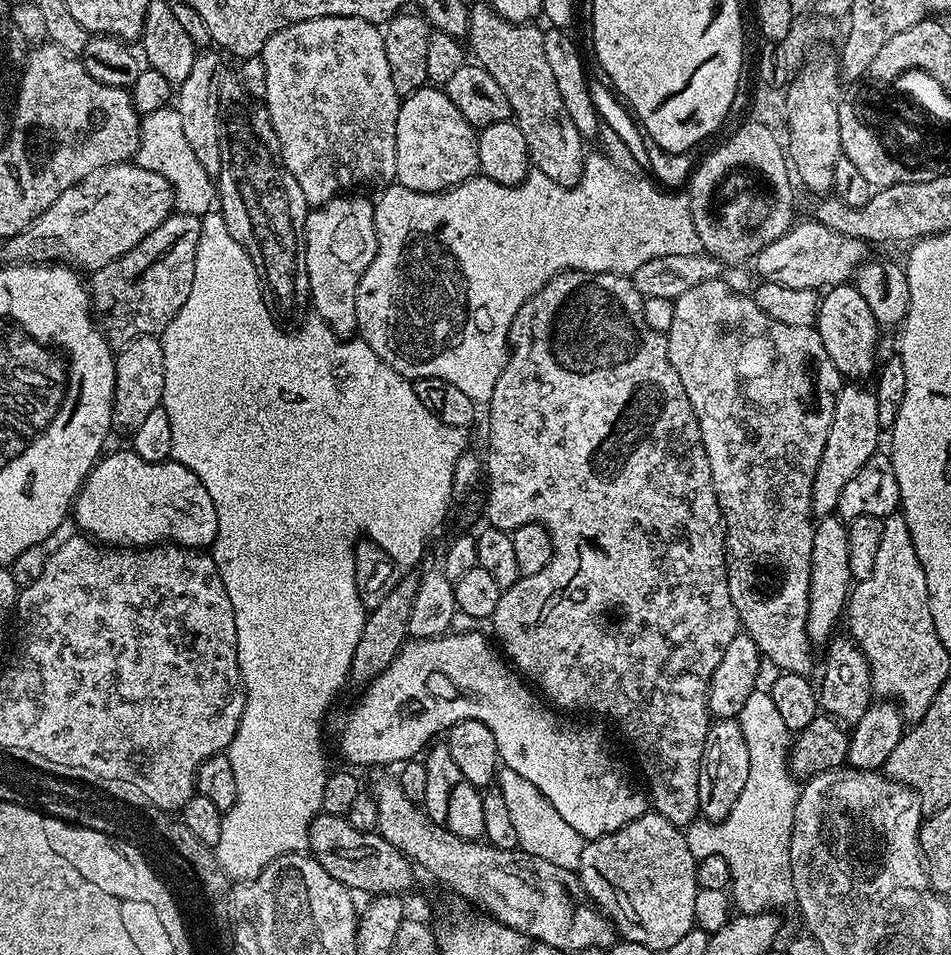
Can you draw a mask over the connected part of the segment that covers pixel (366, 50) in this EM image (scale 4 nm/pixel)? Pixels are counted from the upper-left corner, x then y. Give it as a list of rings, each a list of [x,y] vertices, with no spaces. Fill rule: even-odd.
[[[353,16],[310,18],[275,32],[262,46],[259,57],[266,68],[262,103],[270,114],[272,129],[280,143],[279,159],[282,161],[284,169],[294,178],[294,182],[298,182],[298,186],[302,186],[302,194],[308,205],[325,204],[327,200],[333,200],[335,196],[341,195],[342,190],[368,190],[364,188],[383,190],[395,181],[398,170],[396,131],[398,130],[398,110],[402,97],[394,90],[394,78],[390,78],[390,62],[386,62],[384,33],[377,25],[371,24],[369,20]]]

